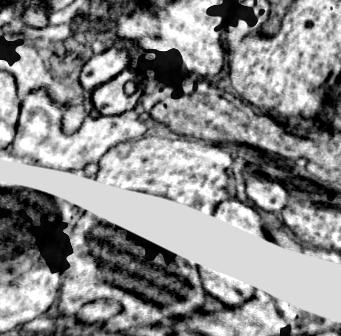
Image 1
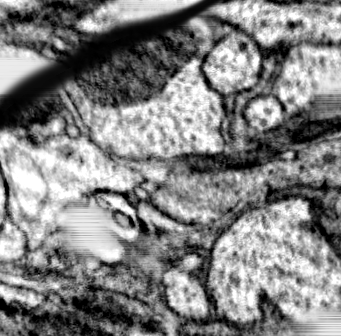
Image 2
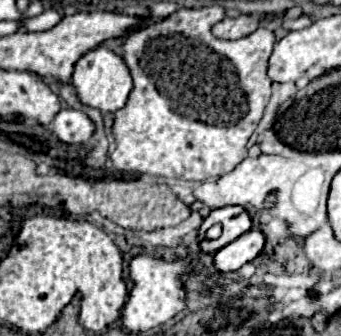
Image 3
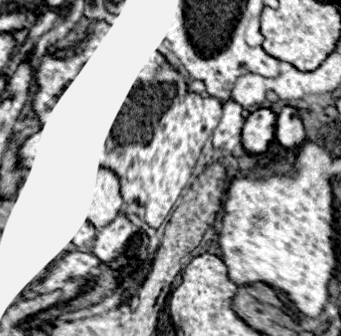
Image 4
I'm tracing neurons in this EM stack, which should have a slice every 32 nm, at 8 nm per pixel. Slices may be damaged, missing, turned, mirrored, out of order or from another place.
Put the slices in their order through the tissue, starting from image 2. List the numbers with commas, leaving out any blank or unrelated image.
2, 3, 1, 4

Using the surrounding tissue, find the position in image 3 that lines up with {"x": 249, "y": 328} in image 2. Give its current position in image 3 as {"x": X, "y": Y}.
{"x": 87, "y": 335}

